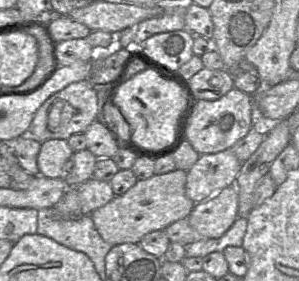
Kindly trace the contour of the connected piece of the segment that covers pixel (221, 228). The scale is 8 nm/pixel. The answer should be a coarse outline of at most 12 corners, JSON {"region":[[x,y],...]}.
{"region":[[236,187],[196,203],[199,239],[220,238],[237,219]]}

